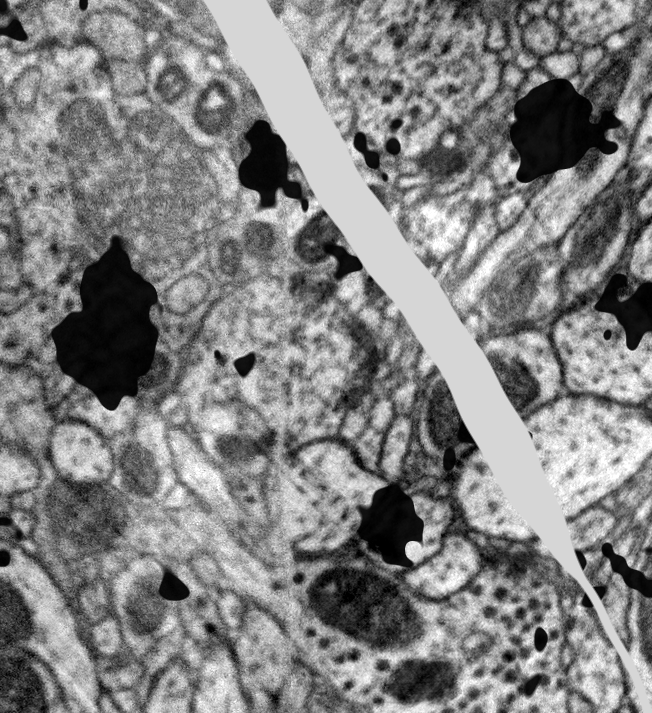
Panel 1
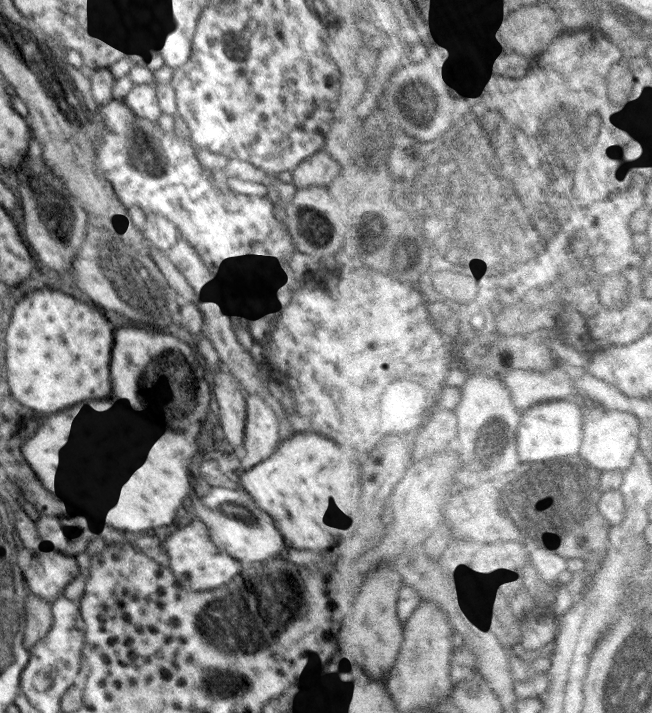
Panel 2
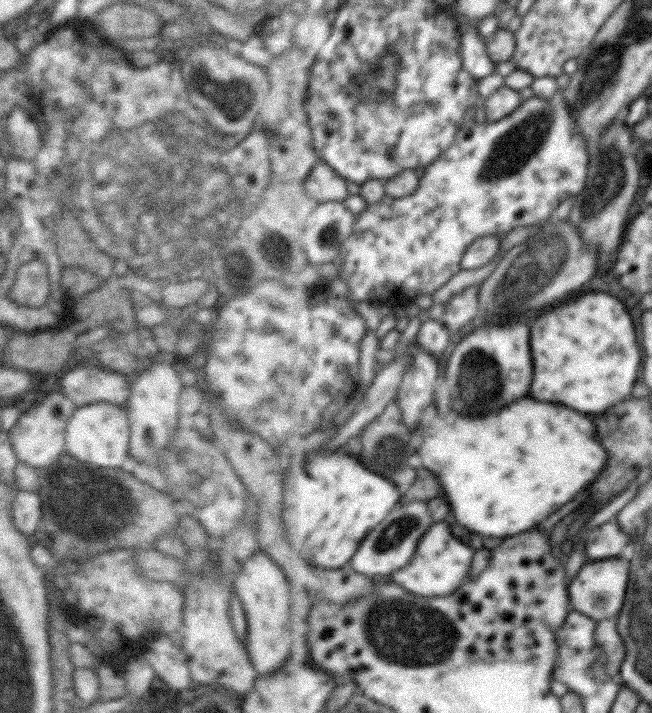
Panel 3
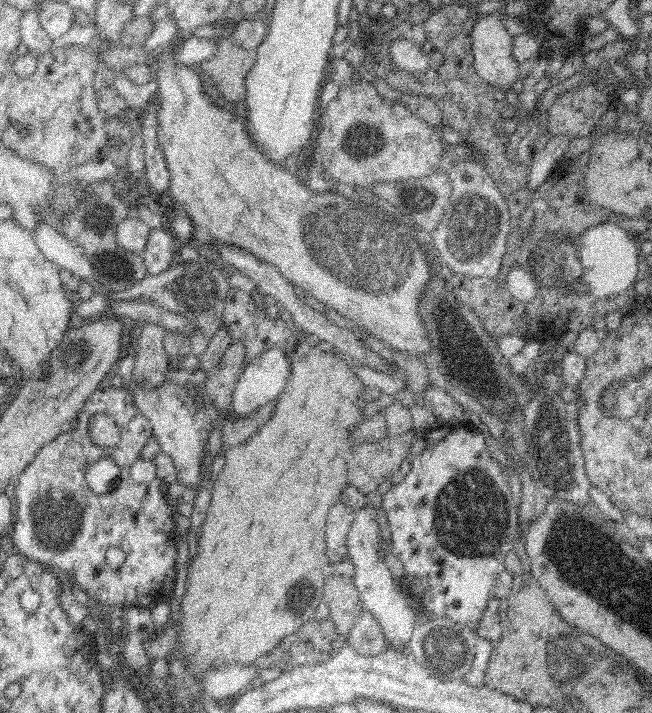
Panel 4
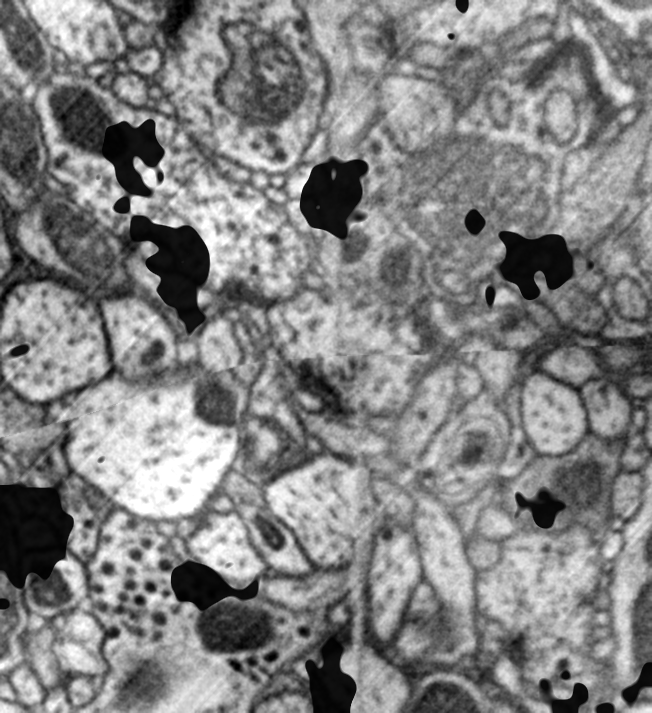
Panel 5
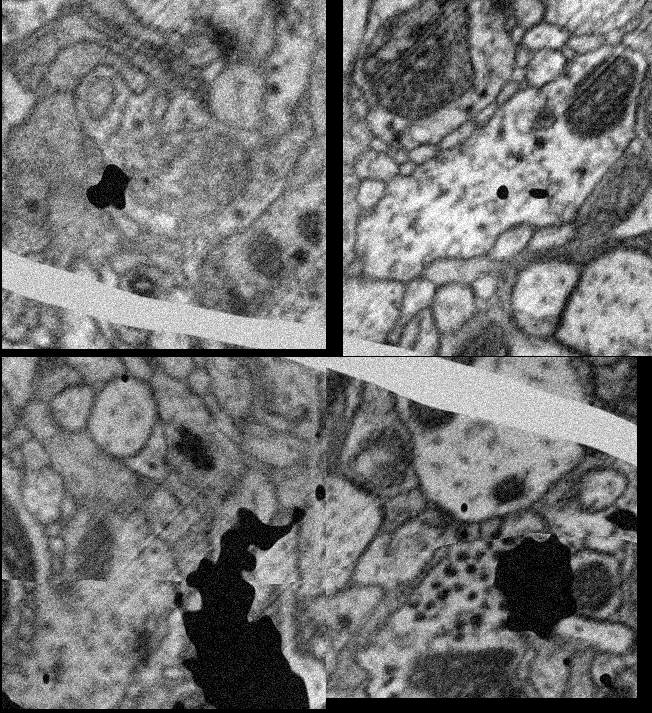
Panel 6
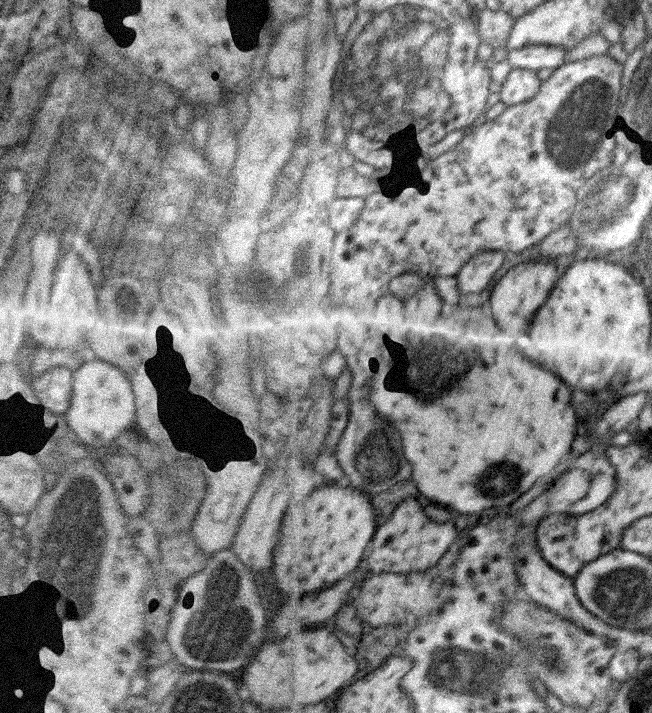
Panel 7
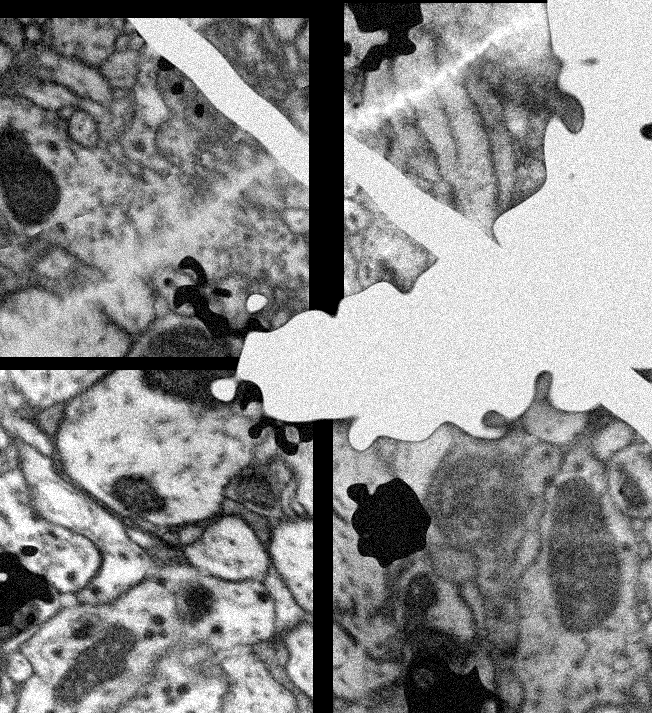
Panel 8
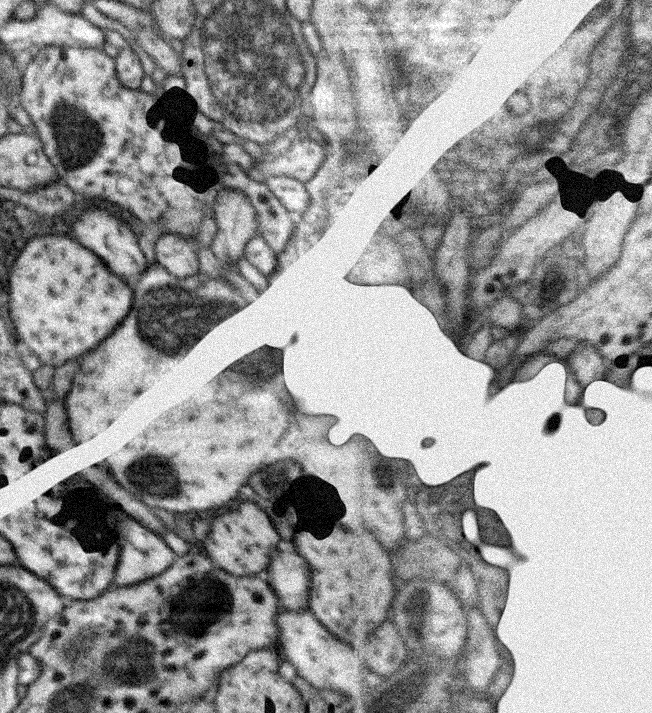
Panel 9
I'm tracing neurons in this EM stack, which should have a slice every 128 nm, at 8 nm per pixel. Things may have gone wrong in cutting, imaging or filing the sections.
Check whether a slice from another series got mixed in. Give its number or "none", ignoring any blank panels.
4

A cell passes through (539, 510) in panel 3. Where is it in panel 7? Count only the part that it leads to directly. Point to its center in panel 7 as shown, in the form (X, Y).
(480, 426)

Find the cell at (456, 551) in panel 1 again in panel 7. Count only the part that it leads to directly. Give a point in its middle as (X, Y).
(408, 543)

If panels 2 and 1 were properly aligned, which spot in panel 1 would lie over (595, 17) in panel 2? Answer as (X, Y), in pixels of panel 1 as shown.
(47, 22)

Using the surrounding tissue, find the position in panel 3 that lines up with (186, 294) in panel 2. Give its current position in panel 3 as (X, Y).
(457, 303)

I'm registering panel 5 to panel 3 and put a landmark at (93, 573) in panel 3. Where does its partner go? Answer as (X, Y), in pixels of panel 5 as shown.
(561, 562)

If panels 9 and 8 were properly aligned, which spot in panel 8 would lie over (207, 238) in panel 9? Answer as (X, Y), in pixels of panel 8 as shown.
(216, 270)

